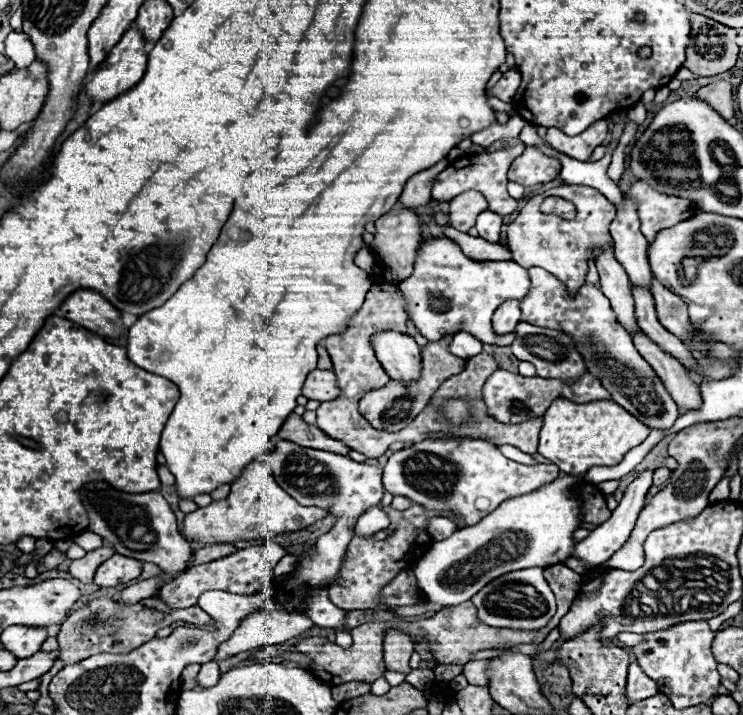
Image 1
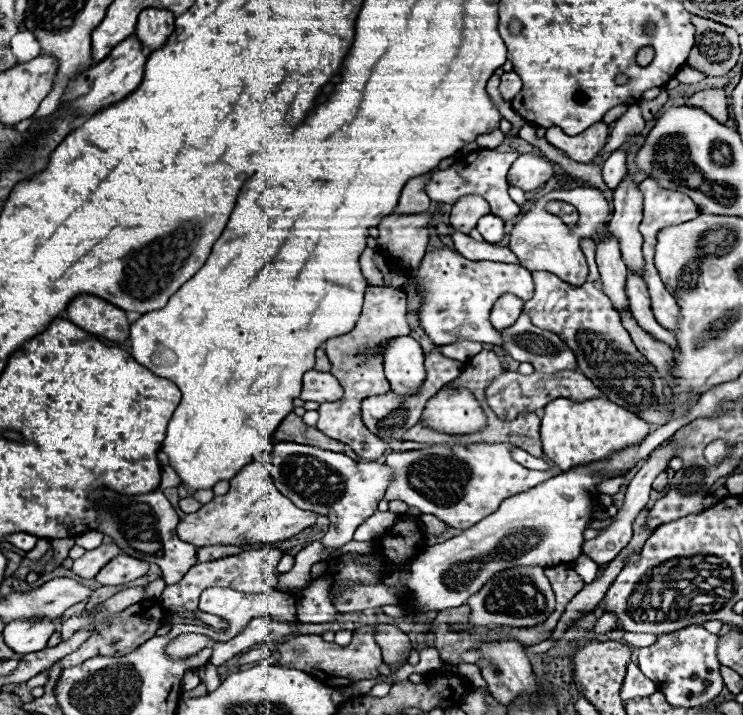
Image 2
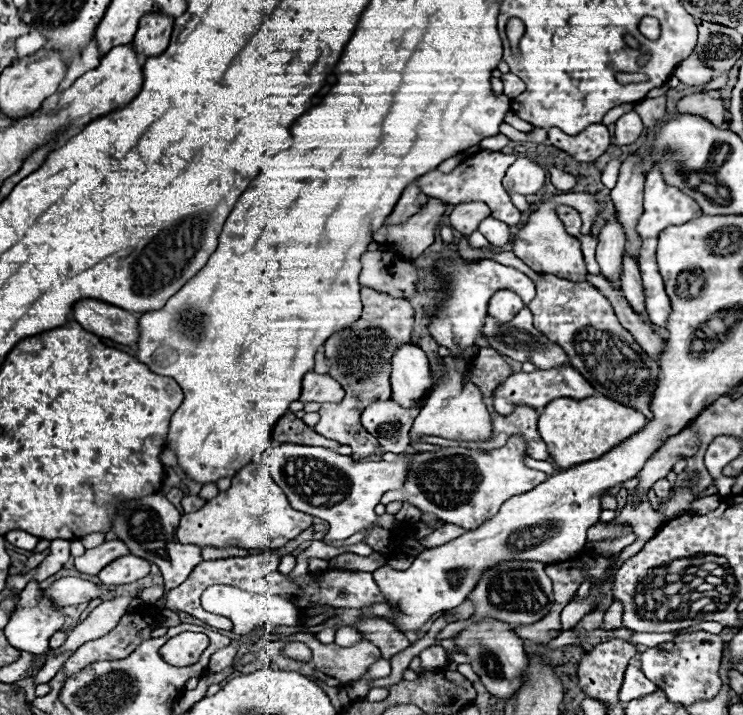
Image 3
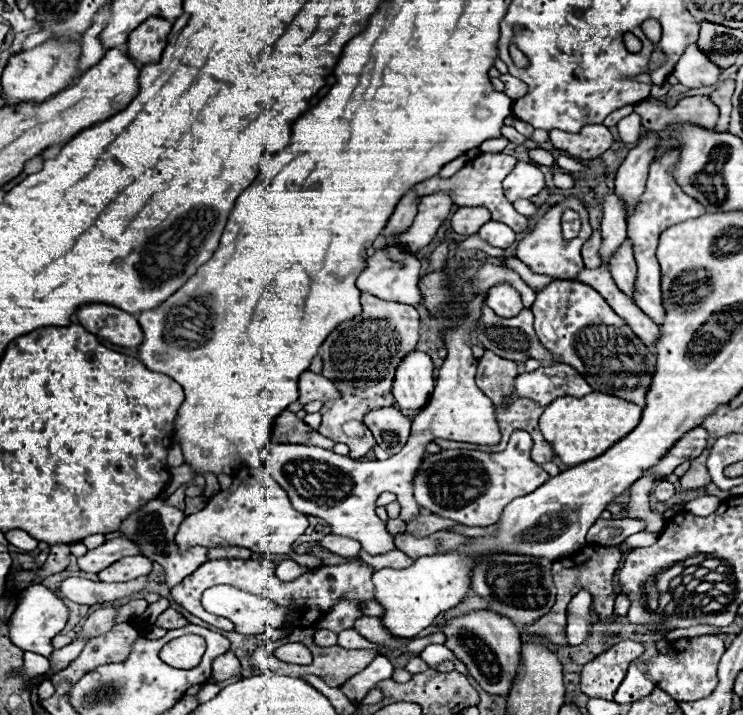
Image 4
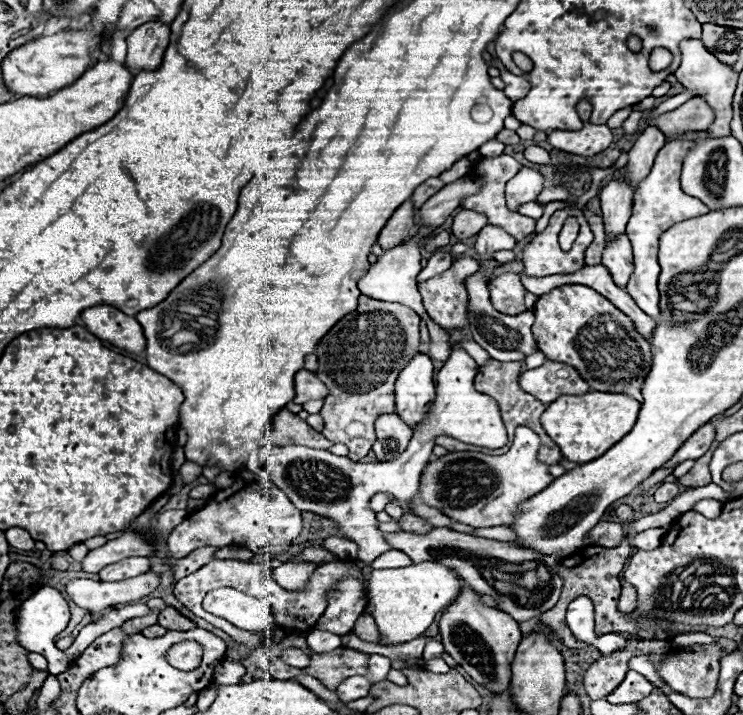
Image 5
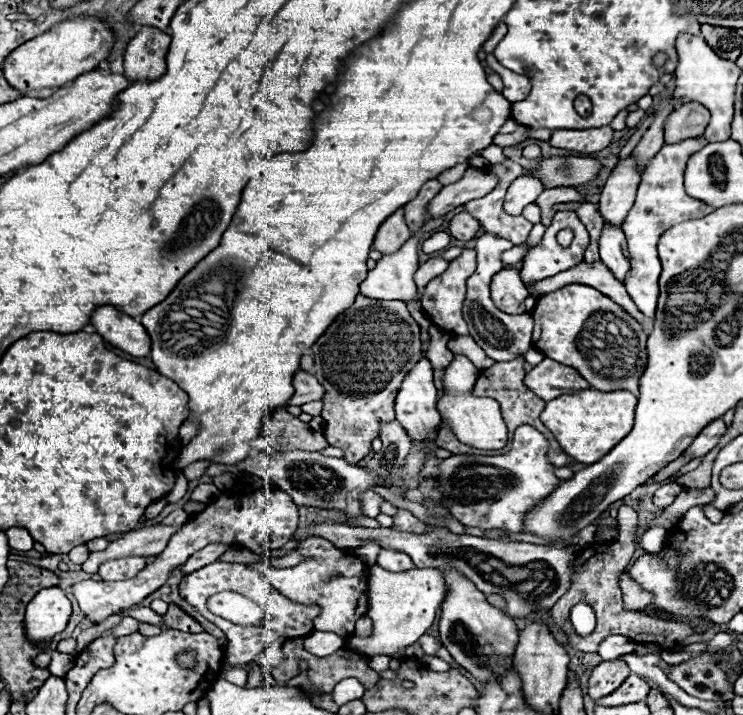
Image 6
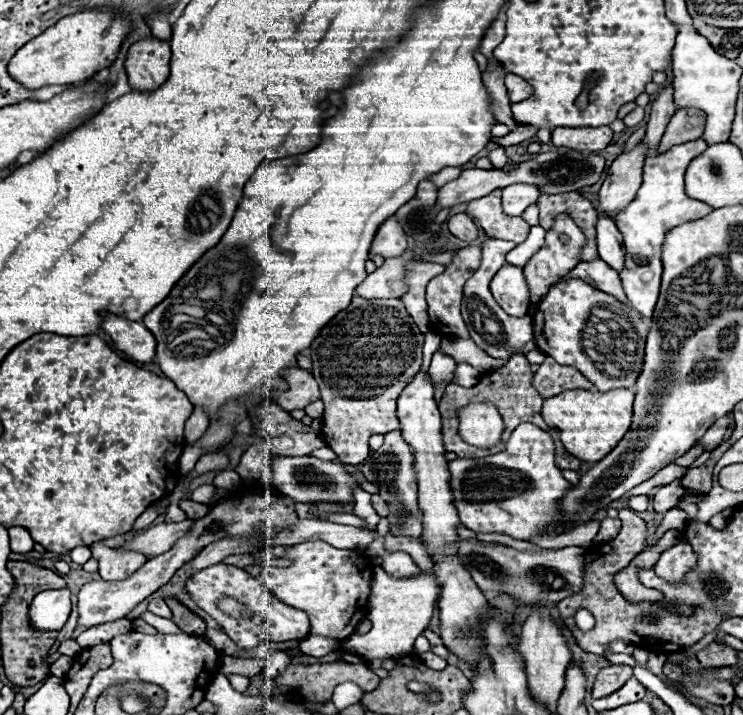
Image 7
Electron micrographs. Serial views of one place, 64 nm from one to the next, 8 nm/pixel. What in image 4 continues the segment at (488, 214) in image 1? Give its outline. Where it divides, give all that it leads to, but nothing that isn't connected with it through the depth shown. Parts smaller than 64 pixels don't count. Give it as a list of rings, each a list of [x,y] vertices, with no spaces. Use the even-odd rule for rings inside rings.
[[[494,220],[482,224],[480,230],[478,230],[478,234],[480,234],[488,244],[492,244],[492,246],[496,246],[496,248],[508,248],[508,246],[512,246],[514,240],[516,240],[516,234],[514,234],[506,224],[494,222]]]

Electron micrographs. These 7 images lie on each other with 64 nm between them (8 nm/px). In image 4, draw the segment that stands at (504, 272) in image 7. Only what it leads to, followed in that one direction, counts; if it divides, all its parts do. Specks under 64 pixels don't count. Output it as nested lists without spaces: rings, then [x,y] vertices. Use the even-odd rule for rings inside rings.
[[[498,284],[498,286],[490,288],[488,298],[486,298],[486,306],[490,306],[502,318],[512,318],[524,308],[520,294],[508,284]]]

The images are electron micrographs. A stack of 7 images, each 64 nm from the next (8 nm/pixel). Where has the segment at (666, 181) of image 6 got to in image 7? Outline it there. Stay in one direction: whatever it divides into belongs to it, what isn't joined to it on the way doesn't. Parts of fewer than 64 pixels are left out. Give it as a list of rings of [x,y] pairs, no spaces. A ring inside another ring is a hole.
[[[692,140],[686,144],[672,146],[670,150],[658,156],[648,156],[644,160],[644,182],[638,190],[638,196],[614,218],[618,230],[624,234],[626,246],[626,268],[622,270],[620,280],[626,296],[630,298],[632,308],[636,308],[646,318],[652,316],[658,300],[662,276],[660,246],[664,240],[664,232],[678,224],[684,224],[686,220],[698,220],[700,216],[708,216],[714,210],[712,206],[700,200],[692,200],[684,194],[684,172],[690,160],[698,156],[698,152],[704,152],[706,146],[708,144],[704,140]]]

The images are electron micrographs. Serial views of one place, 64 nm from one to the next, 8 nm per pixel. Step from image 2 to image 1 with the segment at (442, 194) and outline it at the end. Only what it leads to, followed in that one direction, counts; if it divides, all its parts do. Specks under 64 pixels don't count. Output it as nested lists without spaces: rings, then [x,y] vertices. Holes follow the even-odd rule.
[[[518,142],[506,150],[498,150],[498,152],[484,152],[480,156],[464,156],[460,160],[454,160],[452,166],[448,166],[444,172],[440,172],[436,176],[436,184],[432,188],[432,198],[434,200],[444,200],[450,202],[454,196],[466,192],[466,190],[478,190],[480,194],[484,194],[484,198],[488,200],[490,208],[494,212],[498,212],[500,216],[508,216],[516,210],[516,200],[506,192],[506,168],[510,166],[510,160],[514,160],[514,156],[522,154],[522,148],[526,148],[524,142]]]

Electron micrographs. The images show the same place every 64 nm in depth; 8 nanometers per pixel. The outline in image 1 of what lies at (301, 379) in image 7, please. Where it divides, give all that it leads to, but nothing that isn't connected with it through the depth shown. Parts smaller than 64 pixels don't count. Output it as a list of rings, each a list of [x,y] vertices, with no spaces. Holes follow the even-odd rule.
[[[314,370],[308,374],[302,394],[308,400],[334,400],[338,396],[338,386],[336,386],[336,376],[332,370]]]

